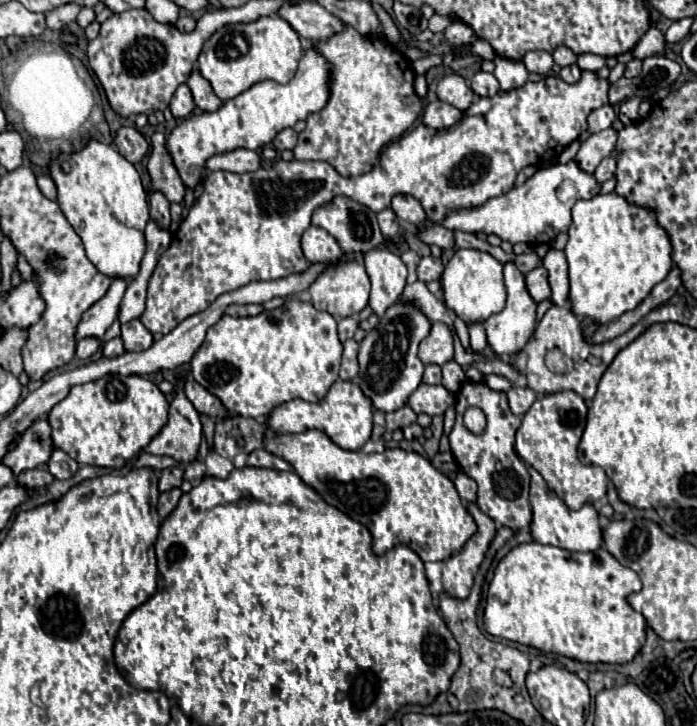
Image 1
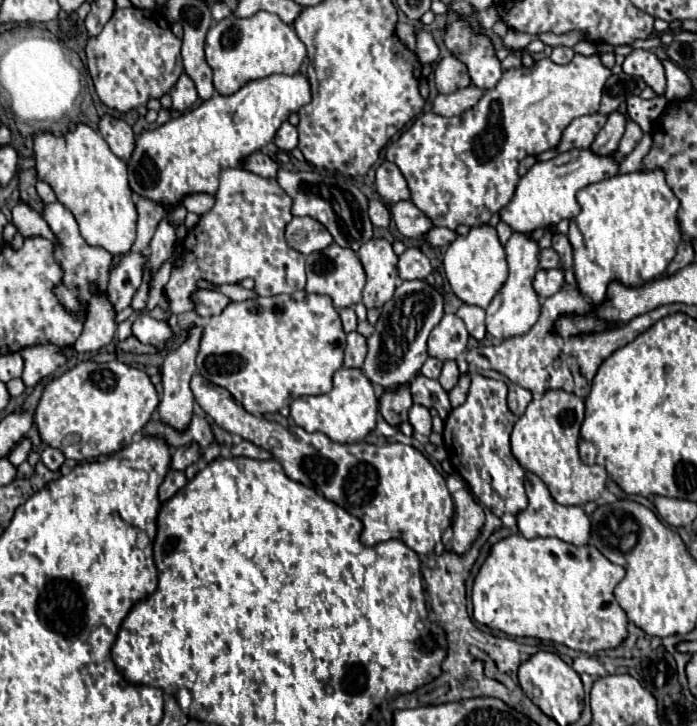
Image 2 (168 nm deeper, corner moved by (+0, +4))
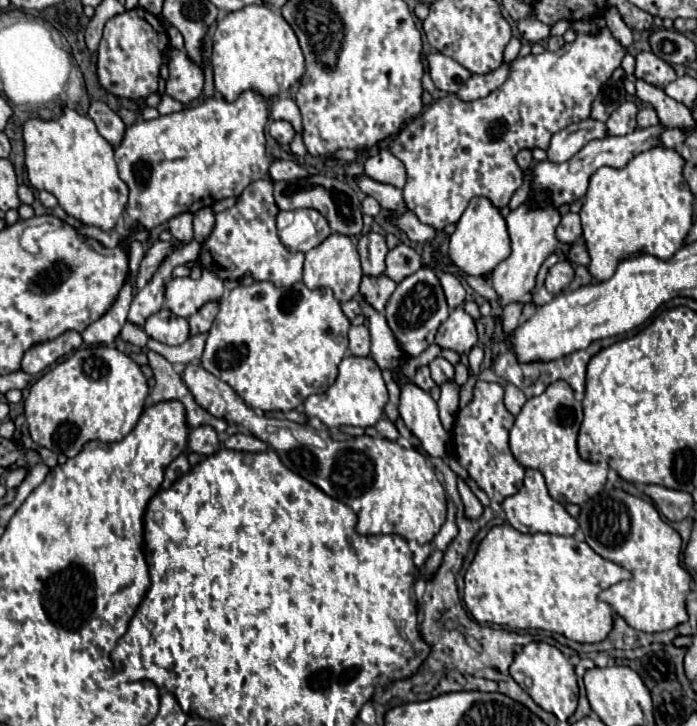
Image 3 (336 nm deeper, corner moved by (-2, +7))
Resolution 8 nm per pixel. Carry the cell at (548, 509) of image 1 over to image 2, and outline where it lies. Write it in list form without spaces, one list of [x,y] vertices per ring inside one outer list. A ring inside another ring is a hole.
[[[527,472],[527,476],[525,476],[525,490],[527,490],[529,506],[523,512],[517,514],[517,526],[519,526],[519,532],[525,538],[555,536],[555,538],[559,538],[563,542],[569,542],[573,546],[587,546],[589,544],[591,524],[589,524],[589,516],[585,514],[585,510],[581,506],[561,506],[561,504],[557,504],[551,498],[545,482],[533,472]]]

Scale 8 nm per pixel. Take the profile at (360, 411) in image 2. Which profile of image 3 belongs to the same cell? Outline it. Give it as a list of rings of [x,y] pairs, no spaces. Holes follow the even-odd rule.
[[[345,357],[339,363],[339,377],[337,381],[319,395],[309,395],[305,399],[305,415],[321,419],[327,427],[341,427],[341,425],[357,425],[357,427],[371,427],[383,415],[383,407],[387,403],[387,387],[381,375],[379,365],[371,357]]]

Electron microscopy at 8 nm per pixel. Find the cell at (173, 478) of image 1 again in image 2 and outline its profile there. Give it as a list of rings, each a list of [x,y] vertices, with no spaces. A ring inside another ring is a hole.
[[[189,444],[185,448],[177,448],[173,450],[173,456],[171,456],[171,468],[173,470],[179,470],[183,472],[187,466],[191,466],[193,462],[197,462],[201,458],[201,448],[197,444]]]

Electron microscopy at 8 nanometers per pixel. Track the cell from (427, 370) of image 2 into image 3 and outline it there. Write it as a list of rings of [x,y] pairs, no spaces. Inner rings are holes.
[[[435,357],[429,363],[429,369],[431,369],[431,379],[435,381],[437,387],[441,387],[447,381],[453,381],[453,375],[455,375],[453,365],[447,359],[443,359],[443,357]]]

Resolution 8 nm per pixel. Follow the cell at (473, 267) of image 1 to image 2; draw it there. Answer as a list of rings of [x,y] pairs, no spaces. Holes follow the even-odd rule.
[[[479,226],[471,228],[467,236],[459,236],[445,252],[443,258],[445,278],[453,290],[453,294],[471,306],[479,306],[486,309],[493,296],[501,290],[501,284],[507,280],[507,262],[505,262],[505,250],[499,244],[497,232],[491,226]]]

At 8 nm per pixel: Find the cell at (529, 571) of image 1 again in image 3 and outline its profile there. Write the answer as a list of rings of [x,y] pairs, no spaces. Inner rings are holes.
[[[503,523],[491,527],[479,543],[475,559],[465,573],[463,601],[479,623],[507,625],[511,629],[545,629],[579,643],[599,643],[613,629],[613,611],[607,603],[599,601],[597,595],[627,577],[631,577],[627,569],[599,557],[585,541],[547,533],[519,533],[511,525]]]

